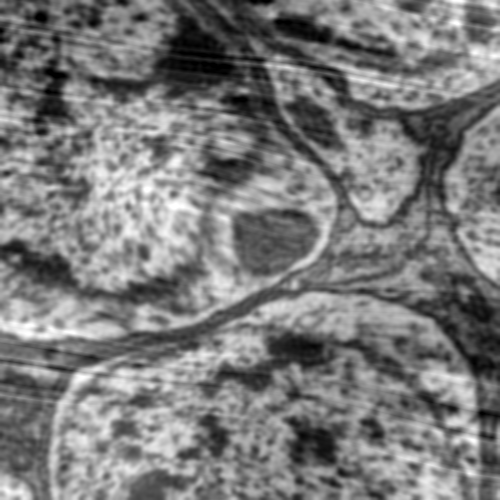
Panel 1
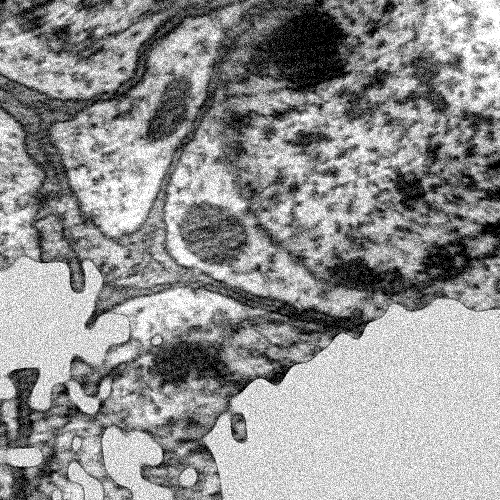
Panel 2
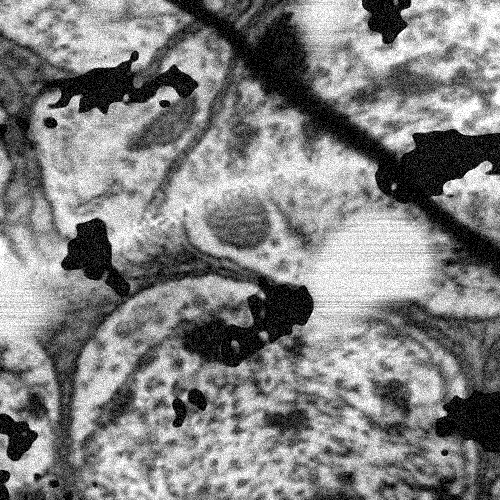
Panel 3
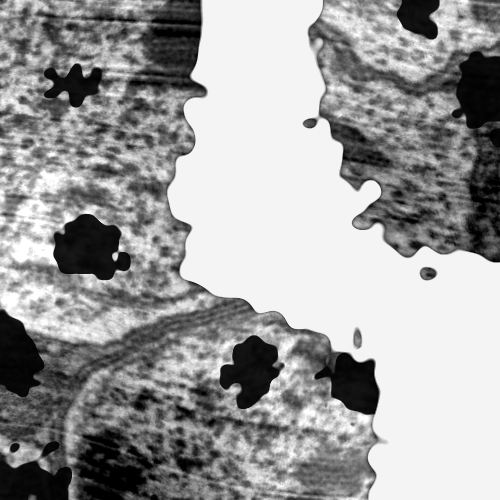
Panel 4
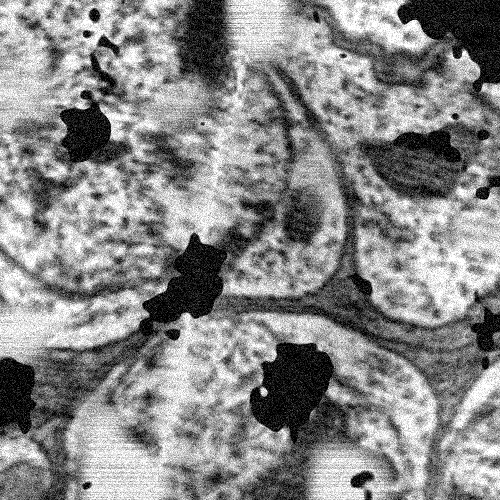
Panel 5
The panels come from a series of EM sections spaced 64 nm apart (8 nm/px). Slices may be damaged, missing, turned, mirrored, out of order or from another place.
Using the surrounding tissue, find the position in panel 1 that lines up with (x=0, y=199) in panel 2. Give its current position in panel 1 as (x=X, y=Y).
(x=494, y=202)

